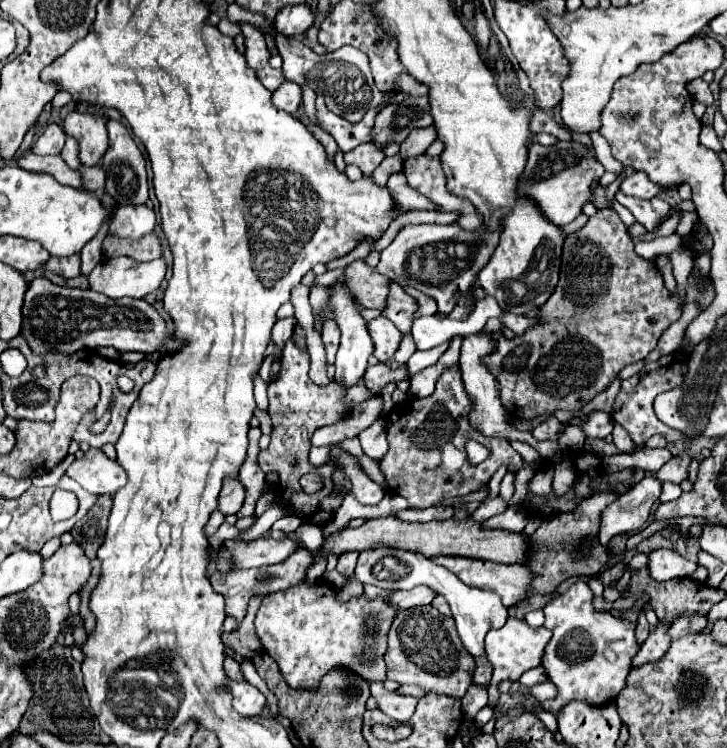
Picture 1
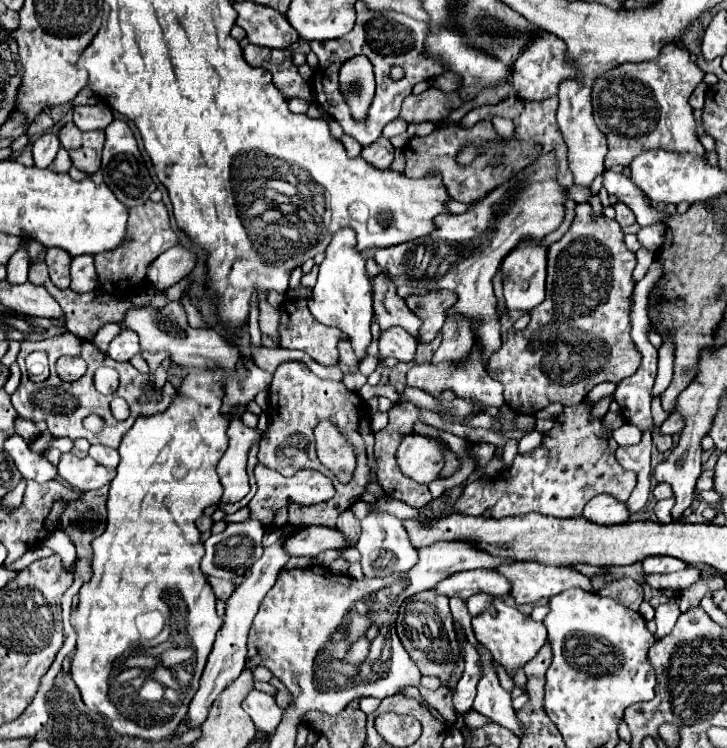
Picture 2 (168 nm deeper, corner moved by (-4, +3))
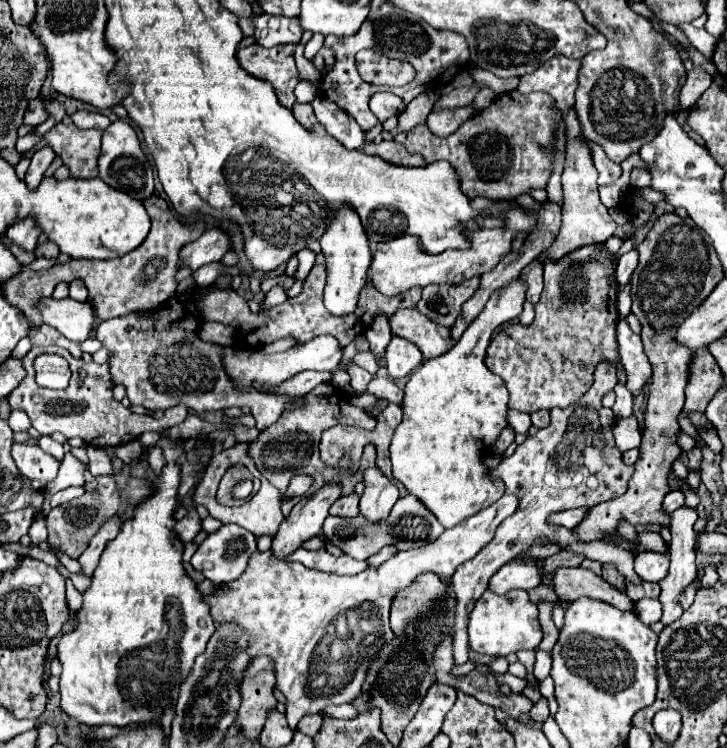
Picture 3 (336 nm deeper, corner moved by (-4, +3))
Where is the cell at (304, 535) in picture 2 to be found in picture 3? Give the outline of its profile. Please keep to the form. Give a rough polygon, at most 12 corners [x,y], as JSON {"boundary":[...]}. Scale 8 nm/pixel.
{"boundary":[[402,496],[384,524],[328,516],[322,530],[356,560],[426,546],[444,526]]}

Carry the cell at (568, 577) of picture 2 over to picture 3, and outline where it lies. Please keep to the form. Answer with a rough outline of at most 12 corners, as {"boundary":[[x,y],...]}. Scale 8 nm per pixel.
{"boundary":[[584,568],[556,570],[564,602],[580,596],[634,610],[624,592]]}

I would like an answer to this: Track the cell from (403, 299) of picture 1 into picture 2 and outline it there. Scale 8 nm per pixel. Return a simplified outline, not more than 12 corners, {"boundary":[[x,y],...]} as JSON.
{"boundary":[[448,290],[406,296],[422,320],[420,342],[434,340],[444,310],[456,302]]}

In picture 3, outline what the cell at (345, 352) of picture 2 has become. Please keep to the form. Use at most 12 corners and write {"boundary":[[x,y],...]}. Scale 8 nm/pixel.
{"boundary":[[348,364],[350,386],[356,394],[364,394],[372,380],[364,368]]}

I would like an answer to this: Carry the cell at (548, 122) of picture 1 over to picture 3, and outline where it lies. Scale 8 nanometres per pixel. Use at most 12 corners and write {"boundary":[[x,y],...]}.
{"boundary":[[544,92],[496,96],[454,134],[396,136],[448,160],[468,198],[546,188],[554,128]]}

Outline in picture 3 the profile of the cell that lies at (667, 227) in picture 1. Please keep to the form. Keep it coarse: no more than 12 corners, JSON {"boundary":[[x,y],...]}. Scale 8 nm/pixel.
{"boundary":[[636,248],[621,256],[616,268],[619,292],[638,264]]}

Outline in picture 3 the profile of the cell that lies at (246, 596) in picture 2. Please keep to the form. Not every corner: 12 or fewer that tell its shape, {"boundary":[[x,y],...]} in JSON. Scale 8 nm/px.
{"boundary":[[326,484],[284,518],[272,540],[284,560],[322,530],[340,494]]}

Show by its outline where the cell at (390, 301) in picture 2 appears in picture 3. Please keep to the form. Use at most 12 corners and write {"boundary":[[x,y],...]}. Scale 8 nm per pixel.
{"boundary":[[416,310],[390,318],[392,334],[416,344],[424,358],[454,346],[446,326]]}

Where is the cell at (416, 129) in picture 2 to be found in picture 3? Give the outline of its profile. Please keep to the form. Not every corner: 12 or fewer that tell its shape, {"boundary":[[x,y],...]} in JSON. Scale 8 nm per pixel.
{"boundary":[[472,104],[434,110],[426,124],[436,136],[452,134],[472,114]]}

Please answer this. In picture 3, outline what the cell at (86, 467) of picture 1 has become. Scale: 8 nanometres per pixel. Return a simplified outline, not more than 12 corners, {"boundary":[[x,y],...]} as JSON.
{"boundary":[[68,452],[46,492],[84,486],[86,466]]}

